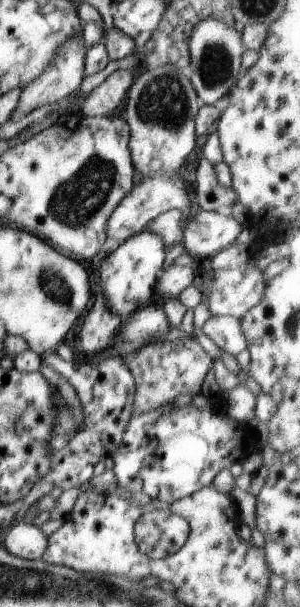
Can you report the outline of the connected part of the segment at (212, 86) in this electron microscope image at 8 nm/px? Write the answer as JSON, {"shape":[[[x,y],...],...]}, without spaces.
{"shape":[[[206,18],[204,22],[200,22],[198,26],[194,26],[192,34],[190,34],[190,73],[189,78],[200,98],[201,103],[213,105],[233,89],[240,77],[242,71],[242,54],[244,54],[244,46],[242,46],[241,33],[236,32],[233,26],[228,26],[226,22],[217,18]]]}

